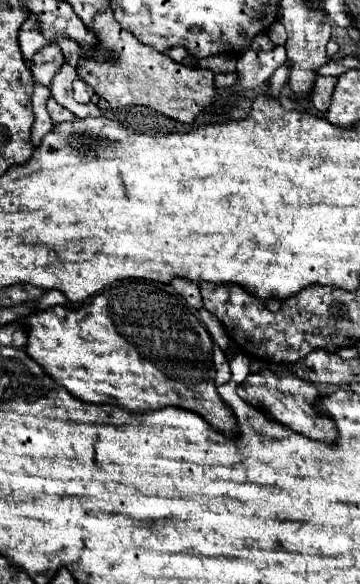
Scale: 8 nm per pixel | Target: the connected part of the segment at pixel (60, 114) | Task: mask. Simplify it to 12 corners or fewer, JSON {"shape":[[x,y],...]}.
{"shape":[[48,98],[48,114],[54,124],[76,118],[72,112]]}

